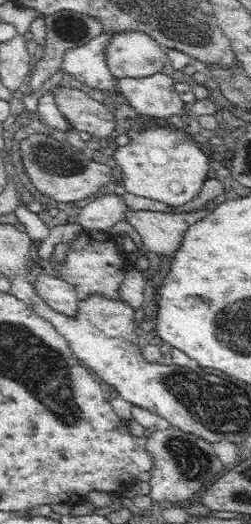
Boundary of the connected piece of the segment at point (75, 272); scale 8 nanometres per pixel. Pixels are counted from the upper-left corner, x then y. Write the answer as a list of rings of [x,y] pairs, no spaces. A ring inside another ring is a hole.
[[[89,229],[83,232],[83,236],[79,236],[71,248],[69,248],[69,254],[67,254],[67,266],[55,266],[59,276],[71,282],[74,290],[76,290],[79,301],[83,301],[83,298],[87,298],[89,294],[93,295],[95,292],[100,292],[101,296],[107,297],[107,299],[119,299],[119,284],[123,282],[125,278],[125,270],[127,268],[127,260],[121,256],[121,252],[117,250],[115,242],[109,242],[109,240],[99,240],[97,238],[97,229]],[[119,264],[121,264],[121,272],[119,270]]]

